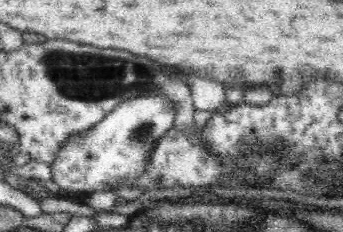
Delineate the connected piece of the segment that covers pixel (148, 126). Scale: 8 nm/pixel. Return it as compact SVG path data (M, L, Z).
M162 94L141 95L115 106L107 118L97 122L97 126L77 132L65 141L58 150L51 166L51 182L54 188L64 188L68 192L99 192L105 184L121 186L123 181L139 179L151 156L151 150L173 128L175 108Z

